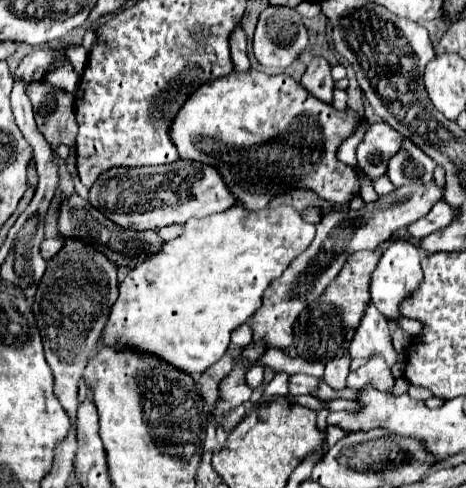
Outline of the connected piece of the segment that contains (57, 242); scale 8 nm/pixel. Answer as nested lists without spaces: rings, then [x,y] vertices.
[[[45,239],[43,243],[41,243],[41,255],[43,255],[43,259],[53,259],[53,255],[57,255],[57,251],[61,251],[61,245],[63,245],[63,241],[61,239]]]

